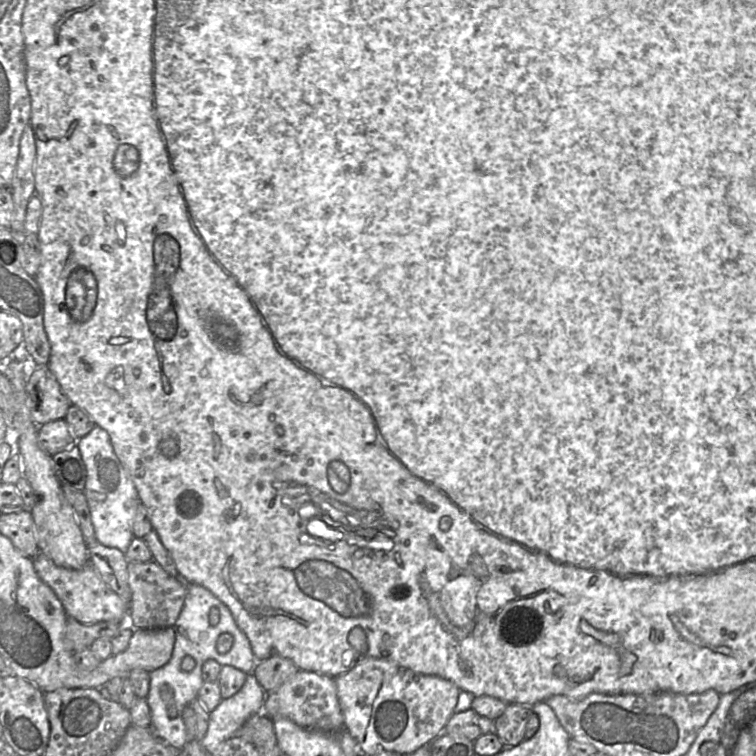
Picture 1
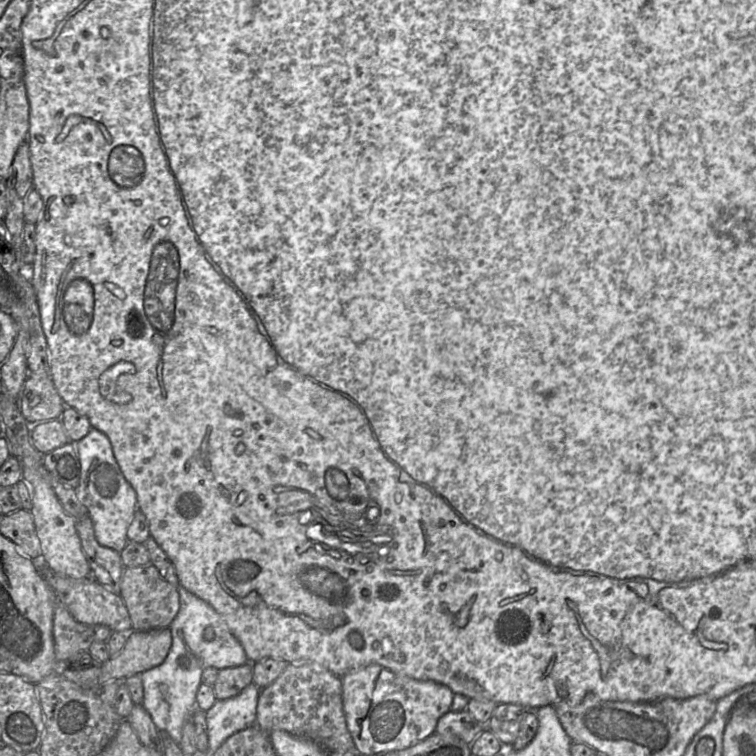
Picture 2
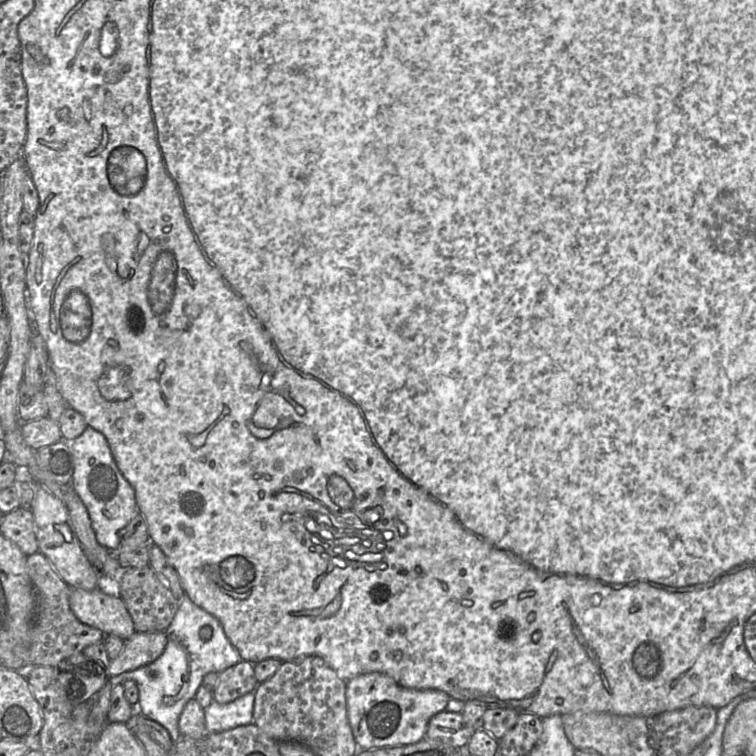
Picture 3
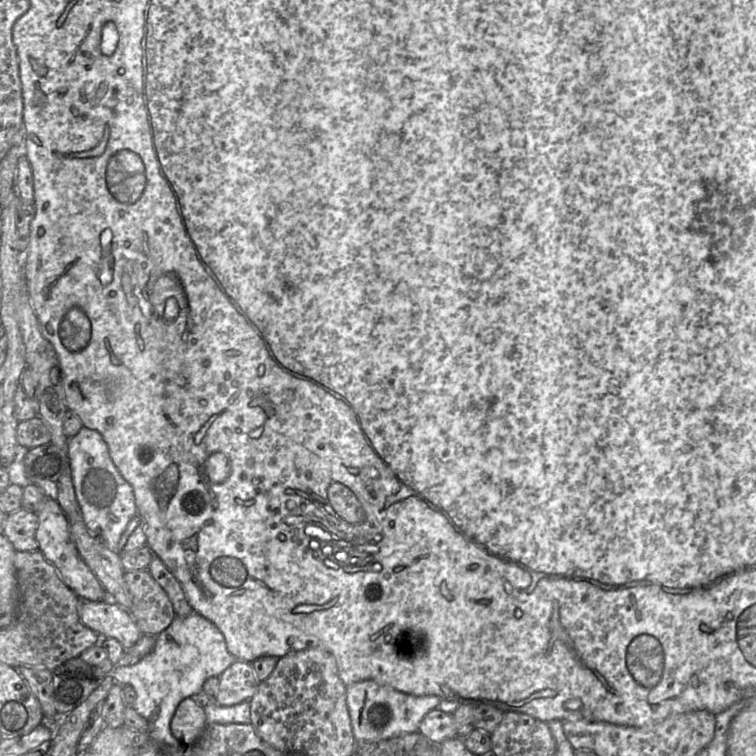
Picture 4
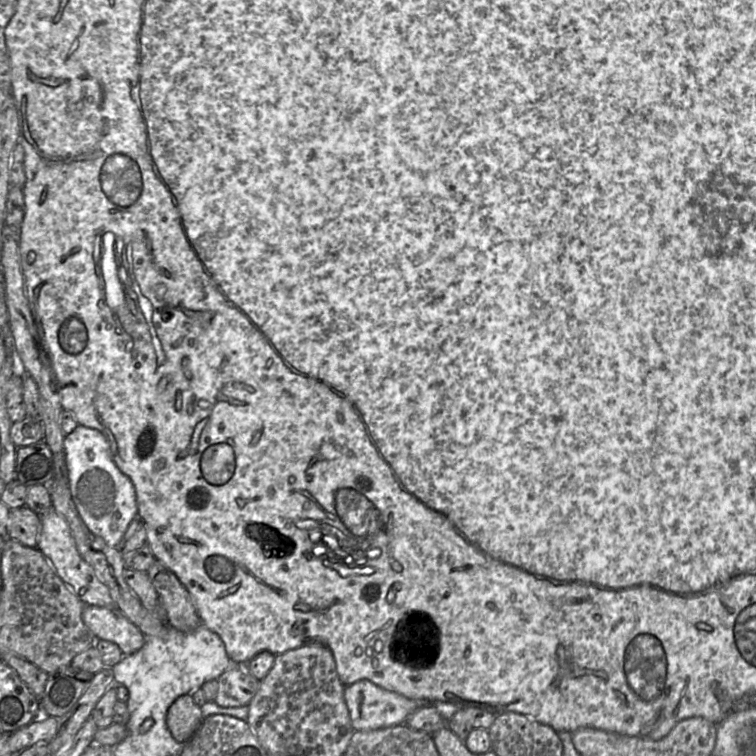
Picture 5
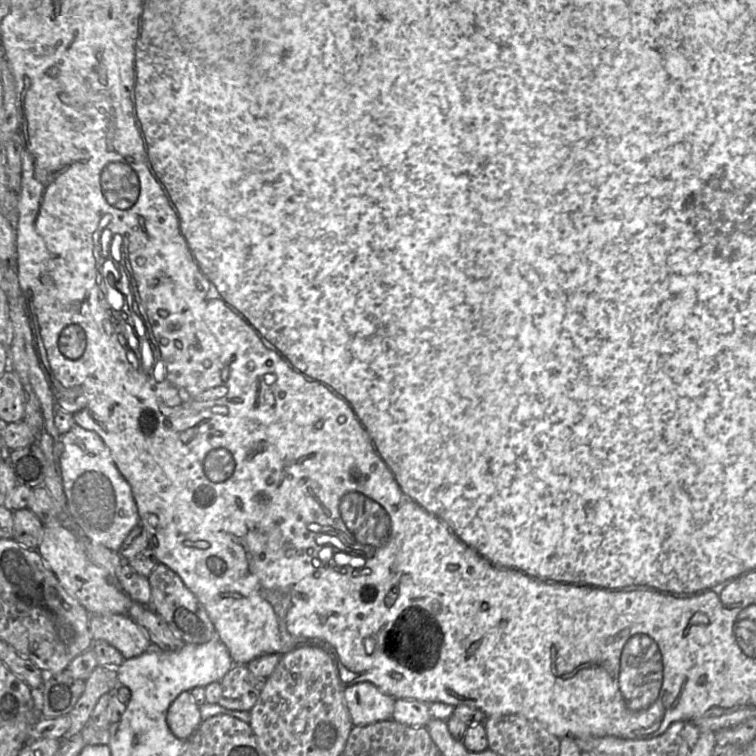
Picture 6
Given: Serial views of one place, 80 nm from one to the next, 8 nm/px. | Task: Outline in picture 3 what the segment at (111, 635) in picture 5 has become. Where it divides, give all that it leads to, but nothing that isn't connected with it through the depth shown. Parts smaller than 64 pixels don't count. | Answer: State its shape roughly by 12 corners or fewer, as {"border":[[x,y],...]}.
{"border":[[71,588],[80,622],[127,640],[136,632],[120,596]]}

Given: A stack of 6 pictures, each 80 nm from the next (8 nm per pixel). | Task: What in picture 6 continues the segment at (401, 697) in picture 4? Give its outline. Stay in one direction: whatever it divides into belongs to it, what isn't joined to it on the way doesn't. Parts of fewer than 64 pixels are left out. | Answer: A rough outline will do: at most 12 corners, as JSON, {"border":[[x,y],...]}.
{"border":[[370,682],[343,688],[354,726],[390,720],[395,699]]}

